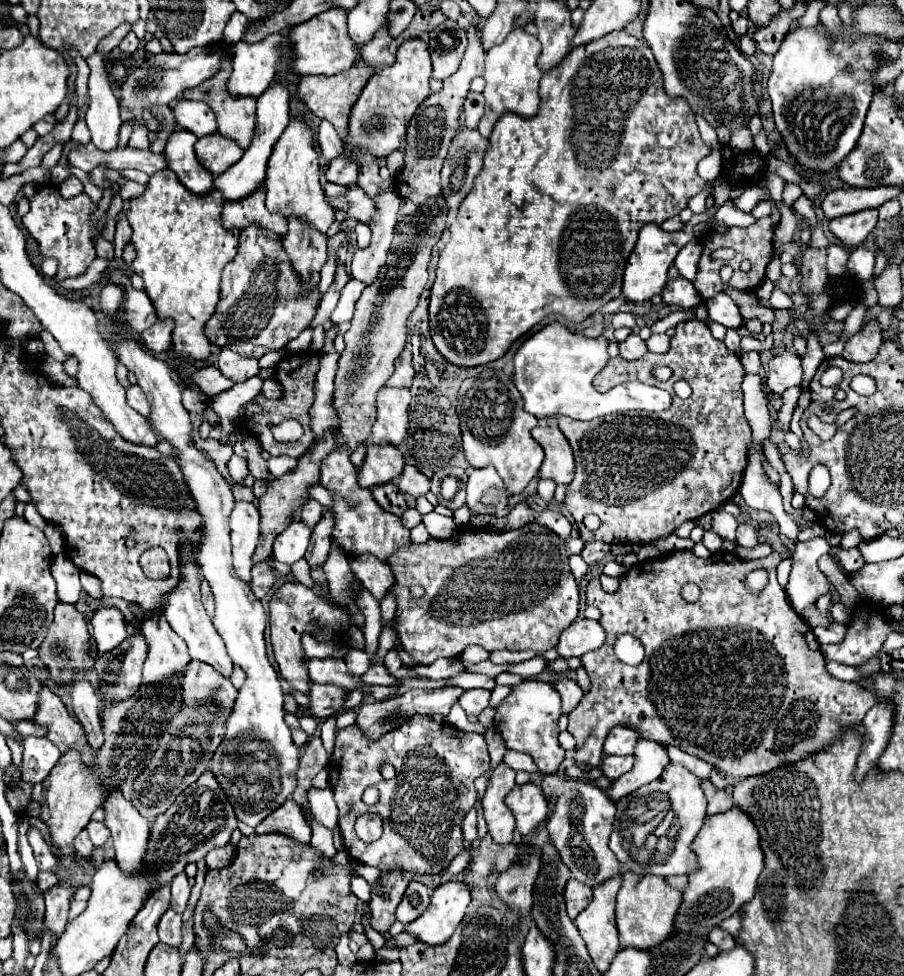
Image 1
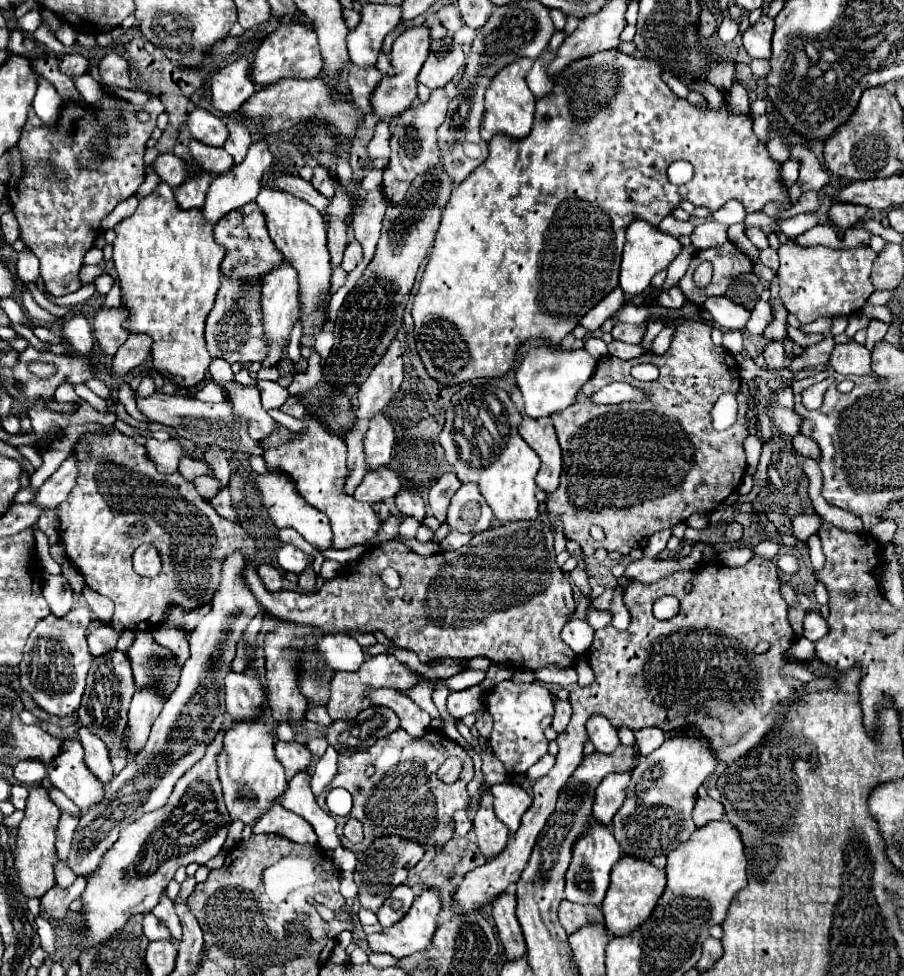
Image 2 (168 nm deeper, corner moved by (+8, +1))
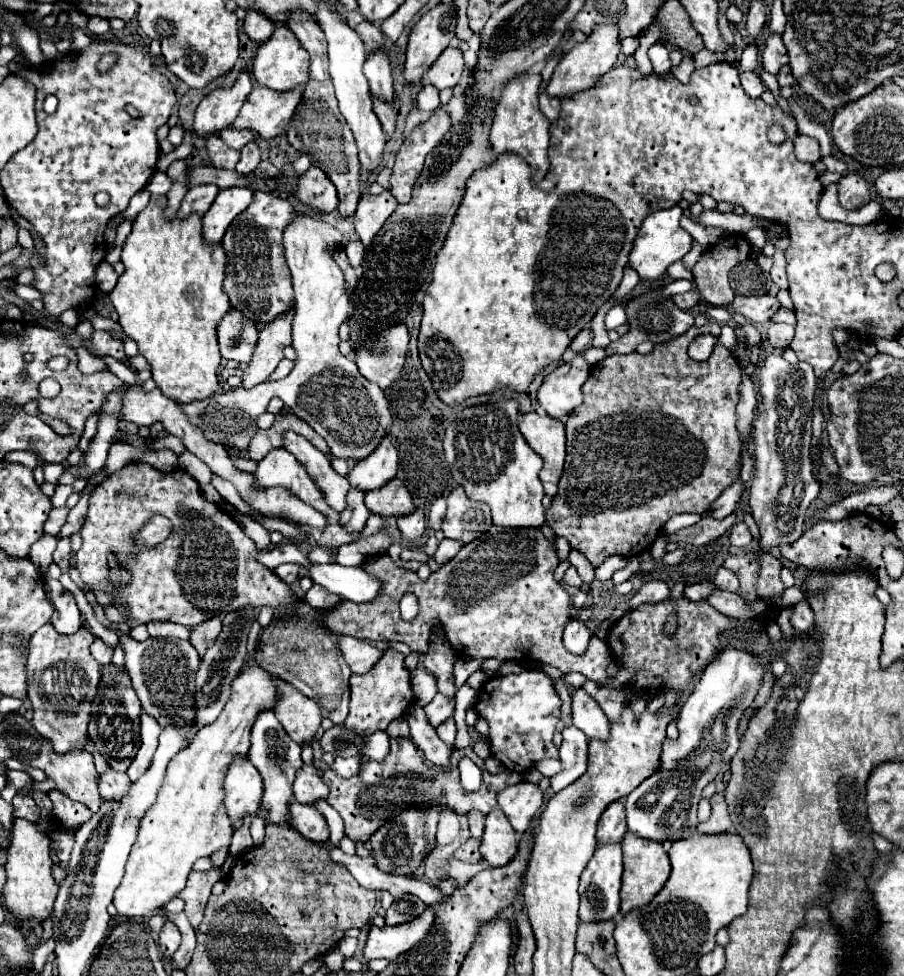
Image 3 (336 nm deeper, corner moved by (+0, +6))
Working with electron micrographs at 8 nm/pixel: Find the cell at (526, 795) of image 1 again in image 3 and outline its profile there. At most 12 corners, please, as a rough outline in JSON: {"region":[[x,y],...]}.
{"region":[[521,781],[497,795],[517,833],[543,805],[535,783]]}

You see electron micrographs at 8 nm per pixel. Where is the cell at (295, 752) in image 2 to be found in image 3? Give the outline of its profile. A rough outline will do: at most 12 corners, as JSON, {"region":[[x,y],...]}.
{"region":[[307,763],[295,773],[293,793],[299,803],[327,799],[327,785]]}

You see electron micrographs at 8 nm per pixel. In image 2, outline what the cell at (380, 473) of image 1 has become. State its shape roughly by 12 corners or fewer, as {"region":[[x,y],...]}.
{"region":[[389,468],[367,472],[353,498],[395,498],[401,482]]}

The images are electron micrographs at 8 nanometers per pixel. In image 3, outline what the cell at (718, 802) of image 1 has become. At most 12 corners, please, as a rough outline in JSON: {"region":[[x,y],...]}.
{"region":[[723,793],[711,797],[711,817],[697,825],[699,833],[731,831]]}

